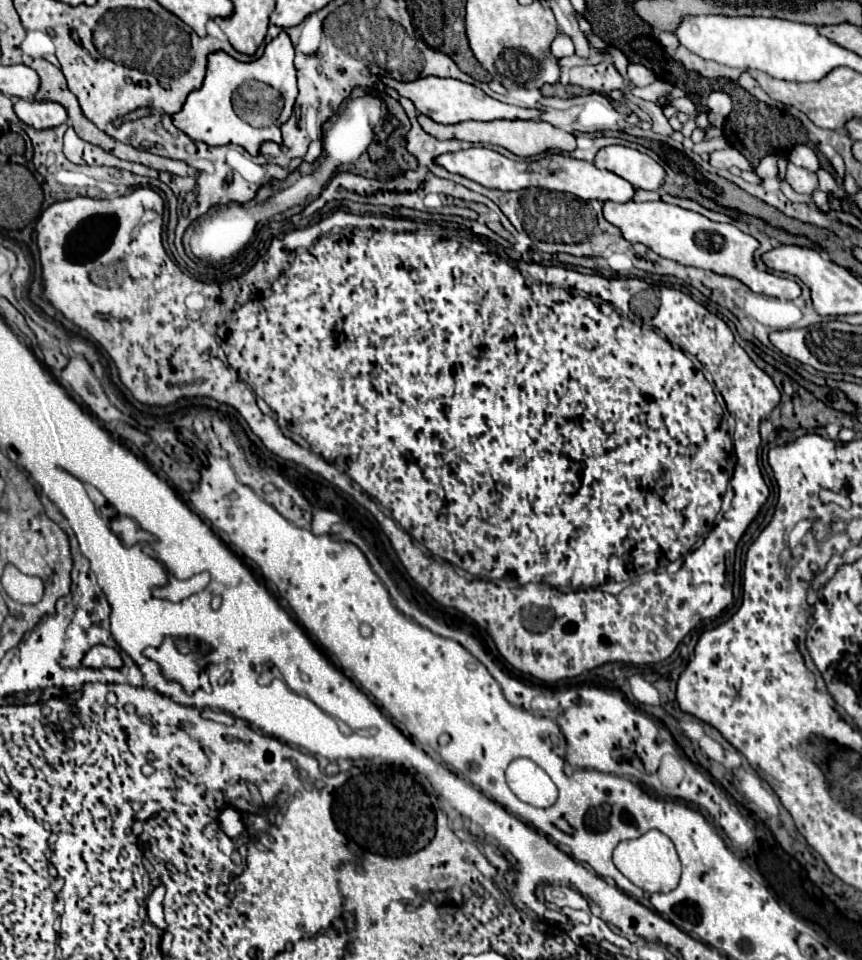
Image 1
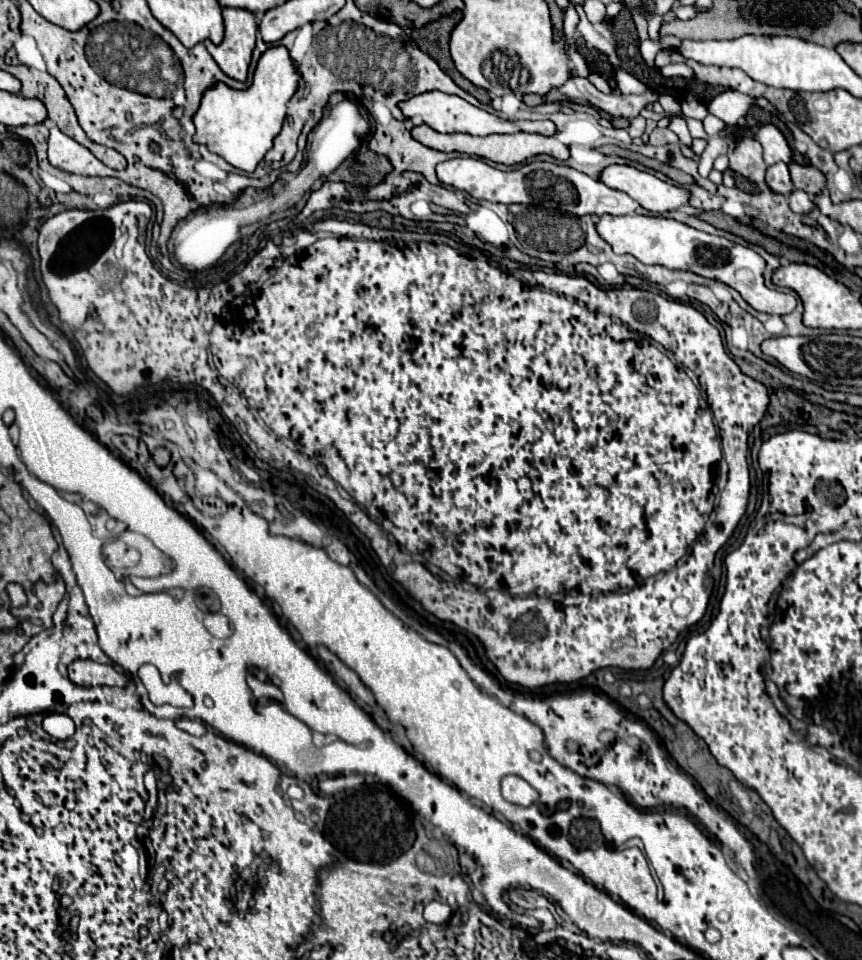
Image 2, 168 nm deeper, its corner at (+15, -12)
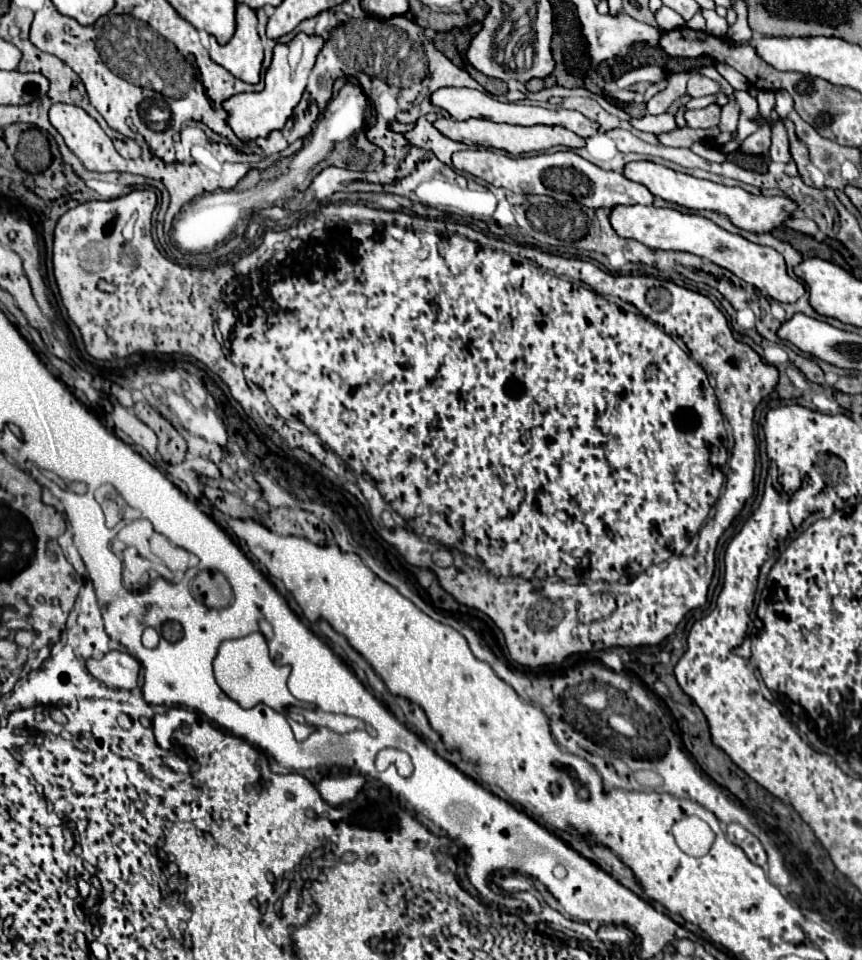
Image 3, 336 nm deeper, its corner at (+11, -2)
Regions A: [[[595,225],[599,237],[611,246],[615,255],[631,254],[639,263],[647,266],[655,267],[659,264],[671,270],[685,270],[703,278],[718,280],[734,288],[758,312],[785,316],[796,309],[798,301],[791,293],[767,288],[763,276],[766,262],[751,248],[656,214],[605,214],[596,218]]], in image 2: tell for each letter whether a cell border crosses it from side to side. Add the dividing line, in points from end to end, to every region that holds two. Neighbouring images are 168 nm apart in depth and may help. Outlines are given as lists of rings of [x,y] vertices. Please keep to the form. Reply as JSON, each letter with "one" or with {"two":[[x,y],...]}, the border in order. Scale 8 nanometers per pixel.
{"A":"one"}

